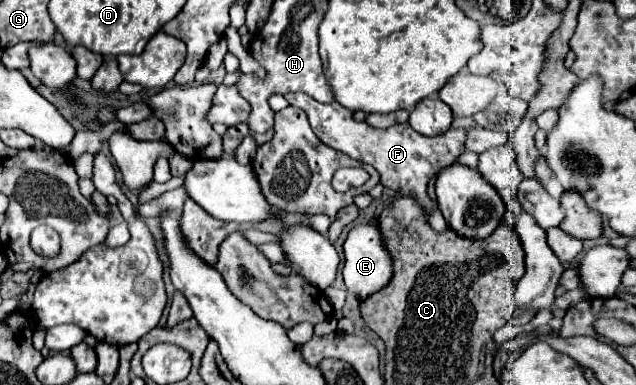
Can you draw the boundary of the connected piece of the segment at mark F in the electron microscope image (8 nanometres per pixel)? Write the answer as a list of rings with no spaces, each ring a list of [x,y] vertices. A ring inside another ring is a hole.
[[[301,91],[287,93],[285,99],[307,113],[315,135],[321,137],[325,145],[337,151],[343,151],[353,159],[373,165],[379,171],[381,183],[385,187],[391,187],[399,191],[401,195],[407,195],[419,201],[419,205],[423,205],[425,219],[429,219],[429,211],[437,207],[437,203],[429,199],[427,185],[431,177],[439,173],[439,169],[453,165],[459,159],[459,155],[465,151],[465,145],[463,145],[465,133],[467,133],[465,129],[449,129],[443,135],[435,135],[435,137],[425,137],[417,133],[409,123],[397,123],[391,129],[375,129],[367,123],[357,123],[353,119],[353,113],[341,107],[339,103],[319,103]]]

